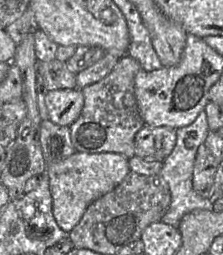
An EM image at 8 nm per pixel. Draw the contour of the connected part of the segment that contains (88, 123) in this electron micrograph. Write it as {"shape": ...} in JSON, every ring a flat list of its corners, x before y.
{"shape":[[124,55,106,77,81,89,84,106,79,117,69,126,76,152,135,156,135,136,145,126,134,93,134,79,141,69,136,59]]}

